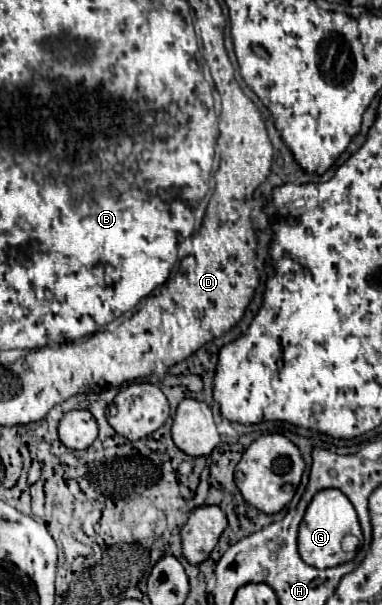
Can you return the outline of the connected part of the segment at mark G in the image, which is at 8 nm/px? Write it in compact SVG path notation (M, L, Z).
M325 489L319 491L313 501L309 503L303 521L299 525L299 555L301 559L317 569L327 569L327 567L337 567L347 561L345 551L341 549L341 541L345 535L355 535L363 539L361 527L357 513L351 505L351 501L339 491L339 489Z

